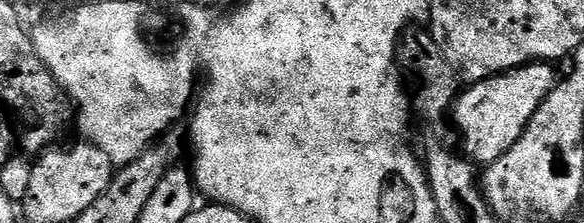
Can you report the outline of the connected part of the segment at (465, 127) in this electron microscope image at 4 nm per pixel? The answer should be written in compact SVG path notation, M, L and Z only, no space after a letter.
M548 61L529 63L527 67L503 71L500 75L465 86L461 90L460 98L454 104L454 125L467 158L480 165L493 163L520 140L524 126L530 117L534 117L541 101L557 82L558 75L552 72L552 67L553 64Z

